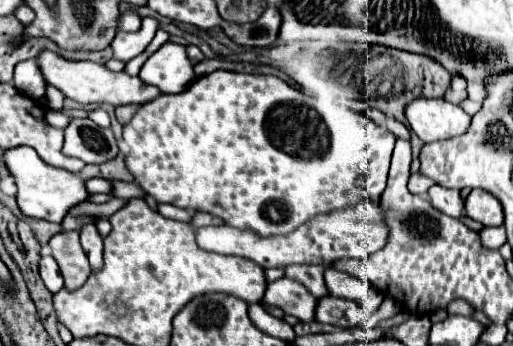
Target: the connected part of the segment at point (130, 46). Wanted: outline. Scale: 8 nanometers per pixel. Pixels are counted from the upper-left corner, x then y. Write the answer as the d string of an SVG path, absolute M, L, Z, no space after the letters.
M145 18L139 32L117 32L115 42L111 44L111 48L115 52L115 58L123 60L123 62L129 62L137 54L141 54L149 46L149 42L153 40L153 36L157 32L157 26L159 24L153 18Z

